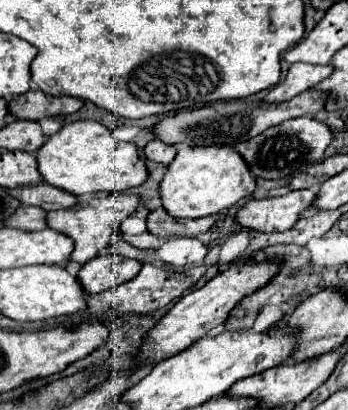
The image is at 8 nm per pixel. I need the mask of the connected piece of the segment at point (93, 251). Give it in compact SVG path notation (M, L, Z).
M110 193L106 197L96 197L90 201L80 201L76 207L62 209L62 211L52 211L48 213L48 227L68 235L74 239L76 247L74 253L70 255L70 261L80 261L86 263L92 257L100 255L108 245L114 233L120 233L120 223L130 217L140 203L140 195L134 193Z

